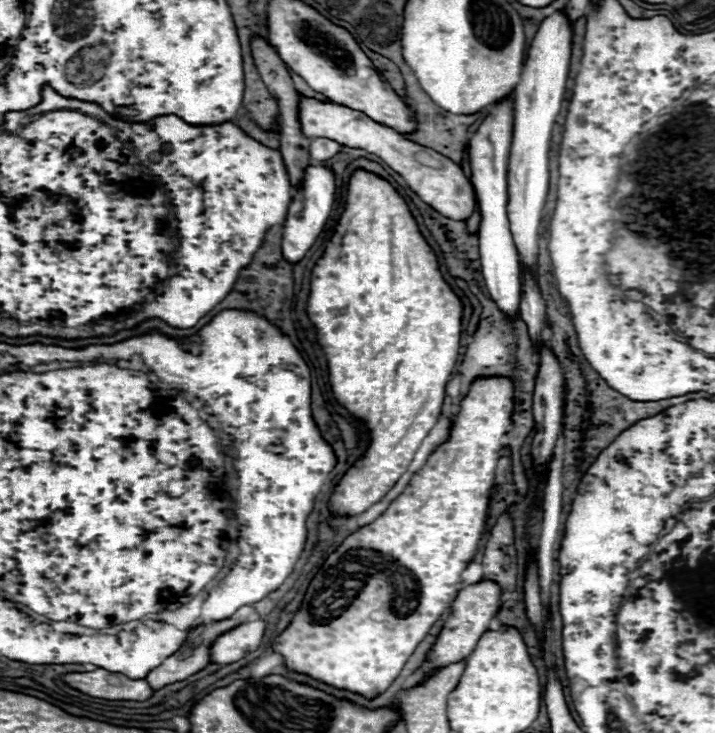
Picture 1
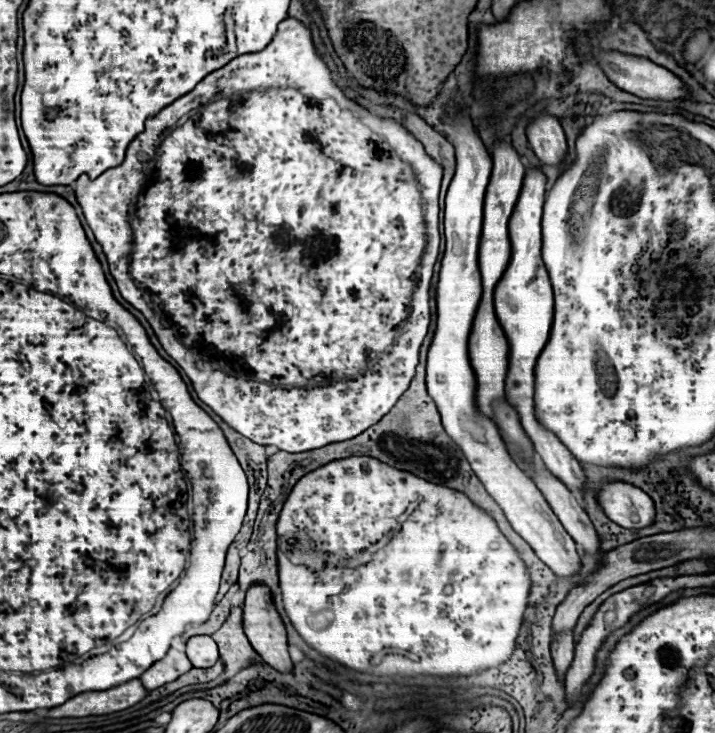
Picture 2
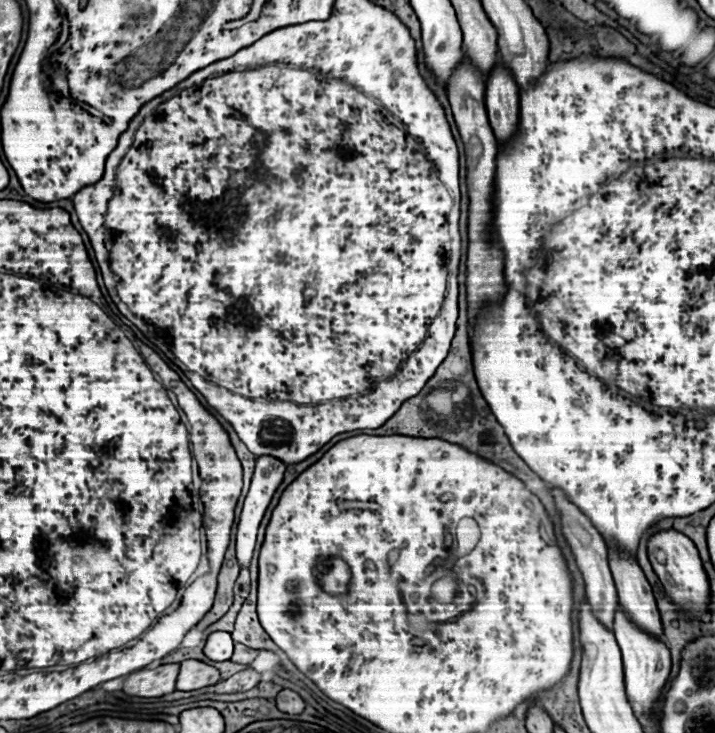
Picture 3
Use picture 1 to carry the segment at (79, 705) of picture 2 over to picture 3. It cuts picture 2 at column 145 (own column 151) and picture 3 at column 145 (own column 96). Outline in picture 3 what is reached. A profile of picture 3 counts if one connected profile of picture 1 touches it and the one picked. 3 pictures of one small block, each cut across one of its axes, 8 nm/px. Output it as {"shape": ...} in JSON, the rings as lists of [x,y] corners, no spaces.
{"shape":[[[164,664],[154,670],[138,670],[124,680],[122,692],[130,696],[142,696],[142,698],[170,694],[176,690],[178,670],[180,670],[178,664]]]}

